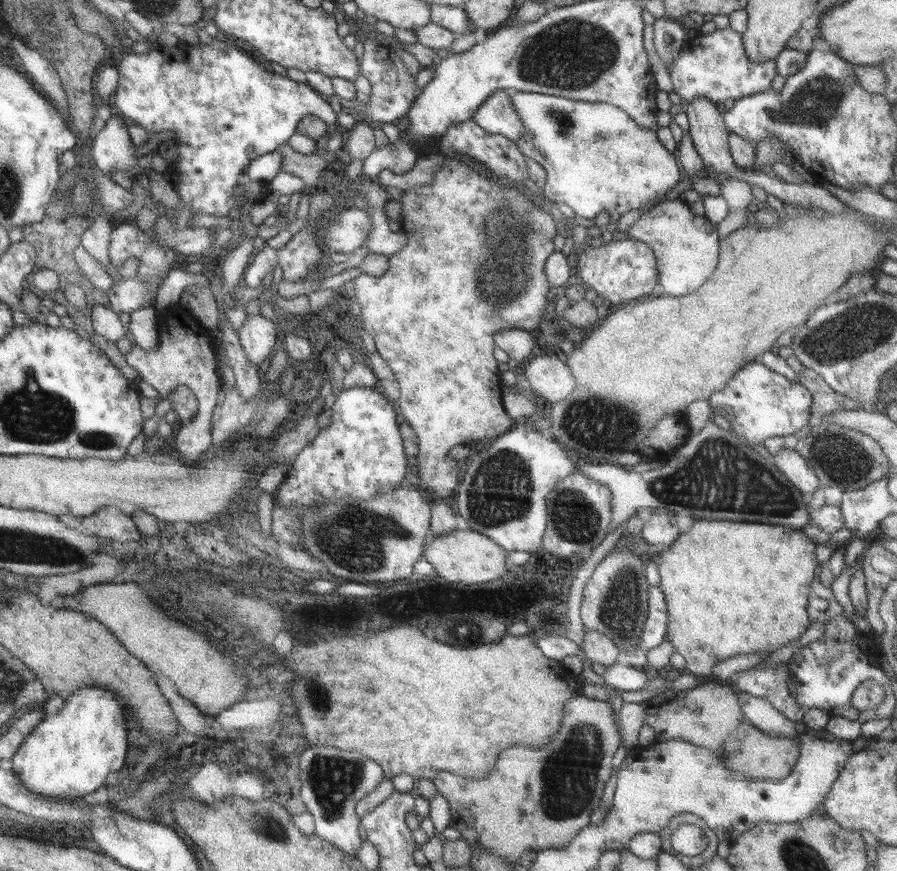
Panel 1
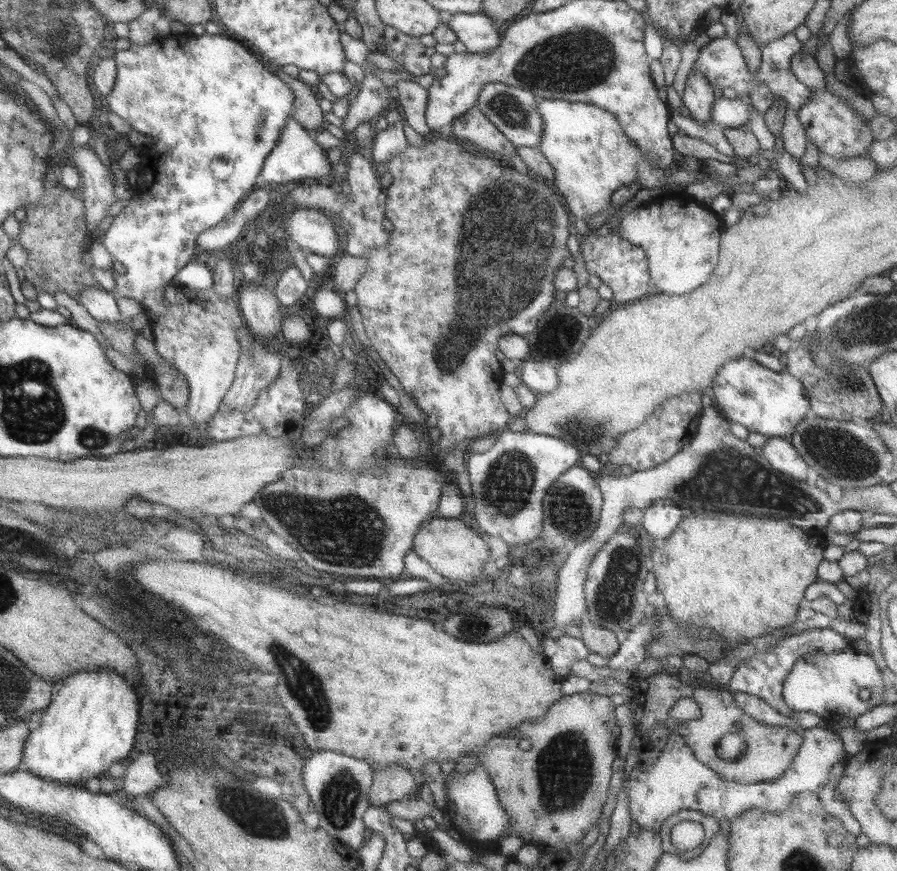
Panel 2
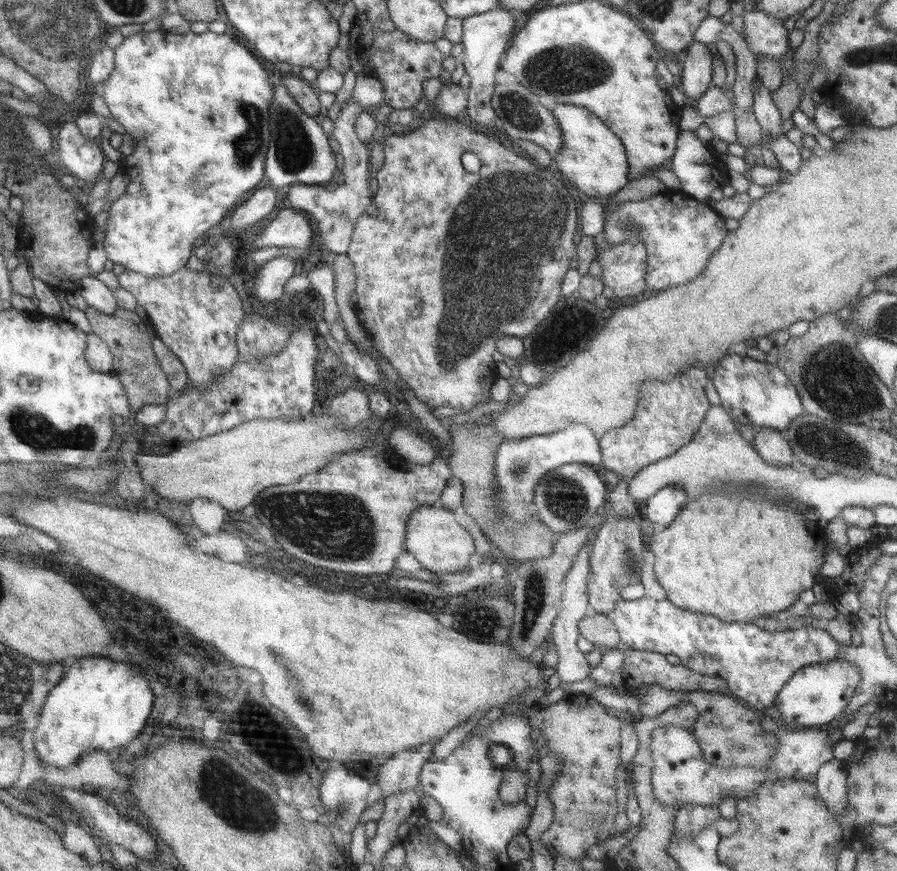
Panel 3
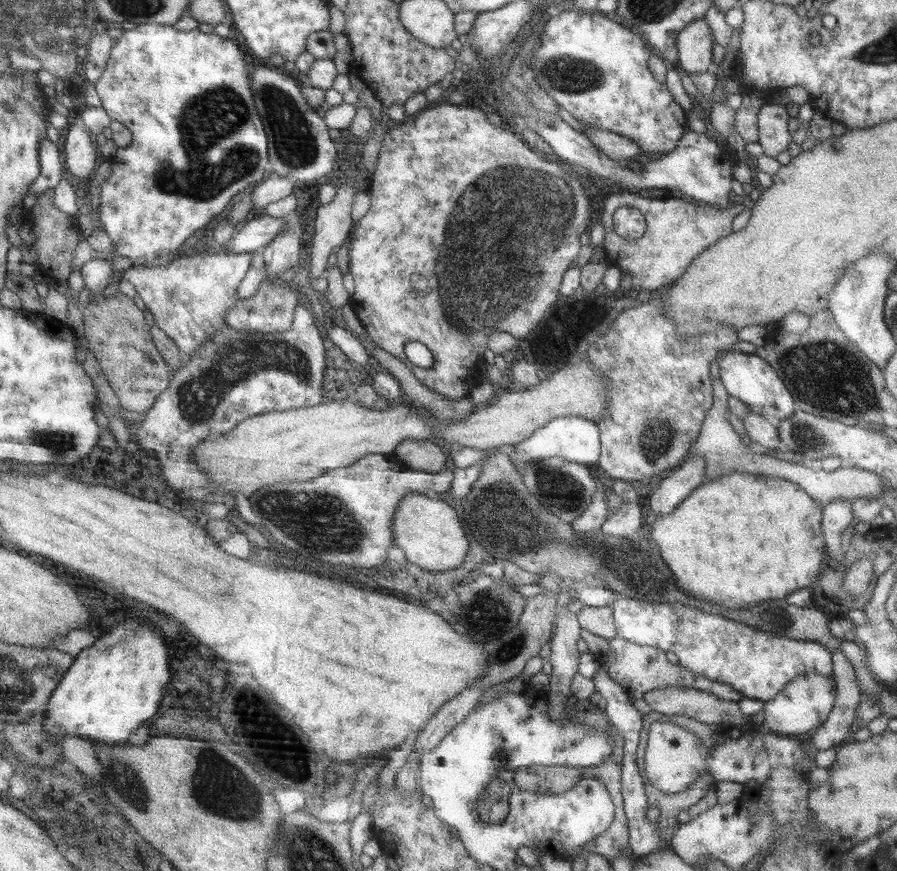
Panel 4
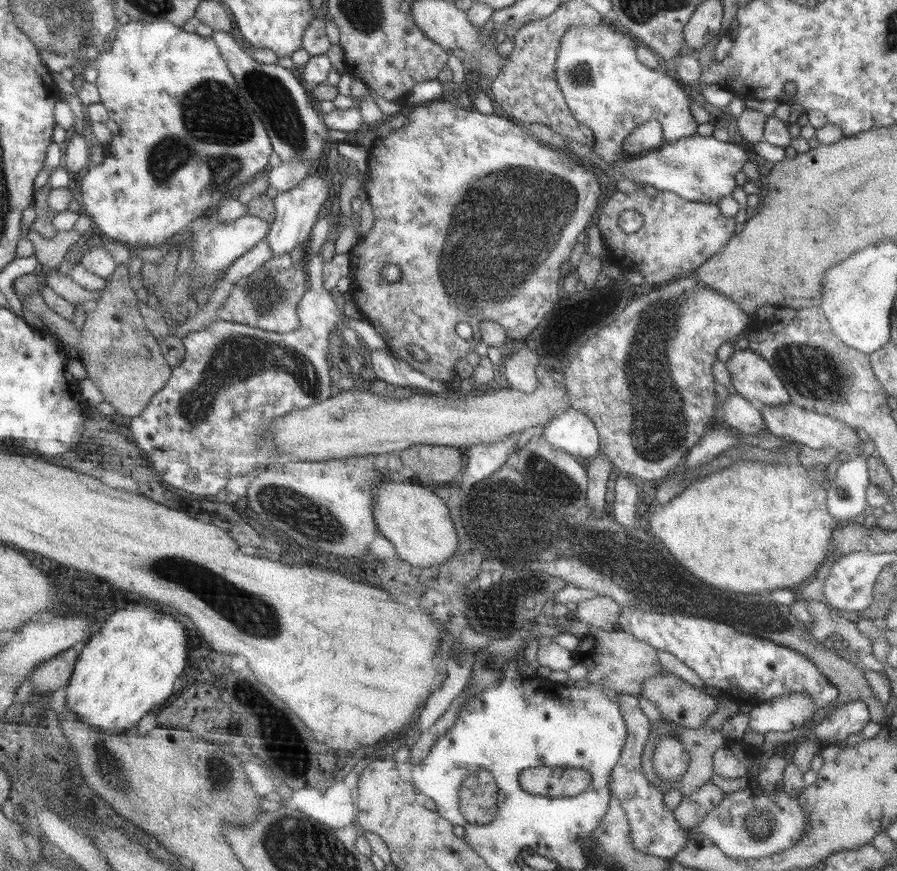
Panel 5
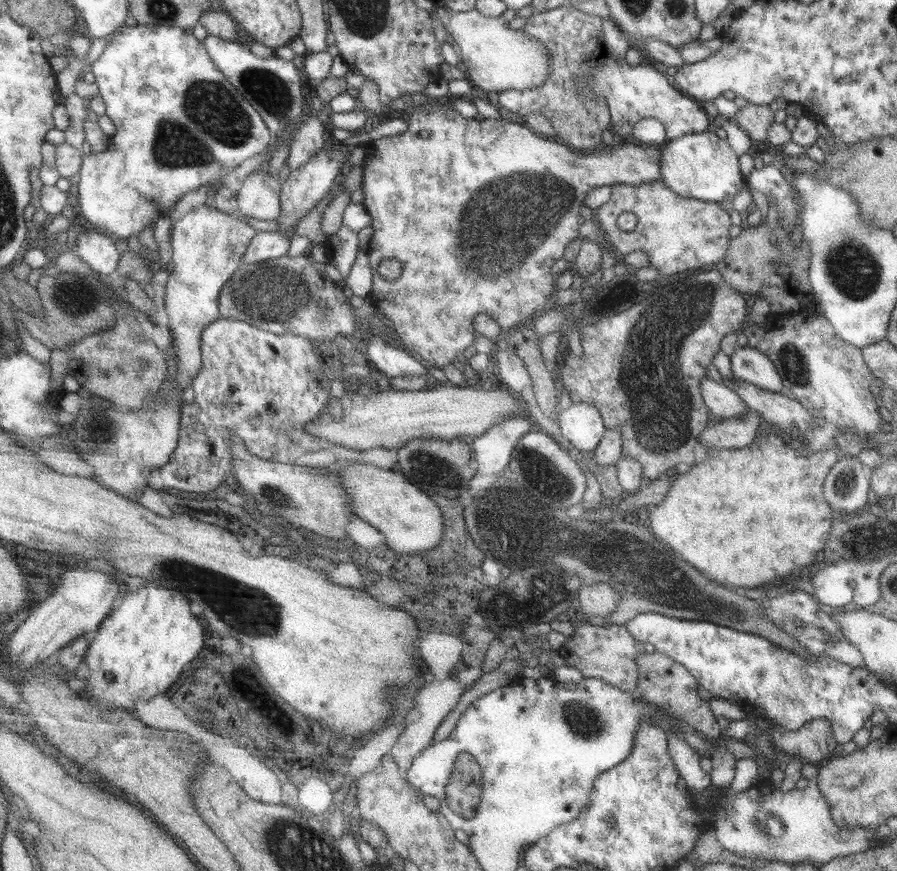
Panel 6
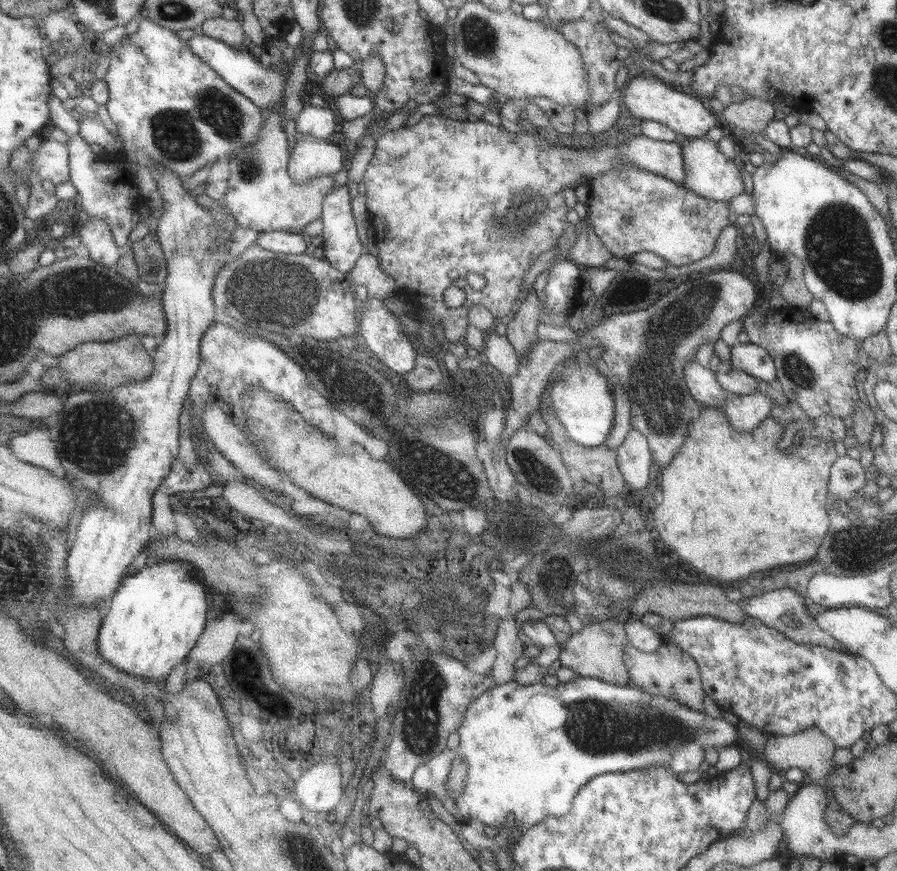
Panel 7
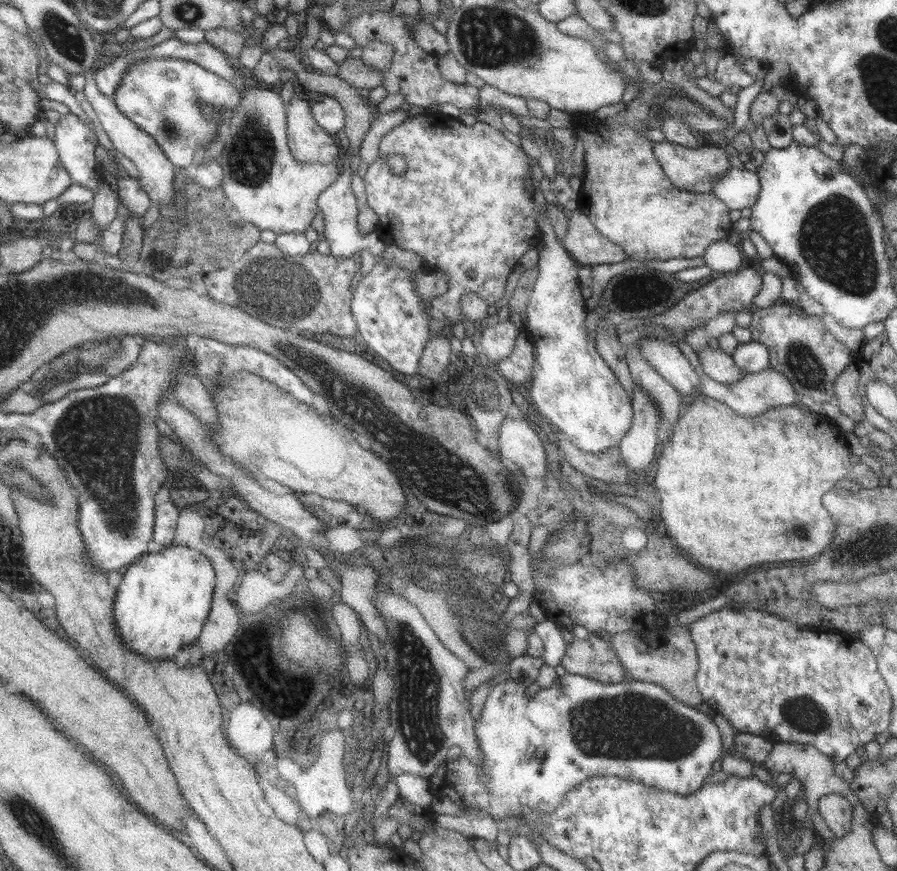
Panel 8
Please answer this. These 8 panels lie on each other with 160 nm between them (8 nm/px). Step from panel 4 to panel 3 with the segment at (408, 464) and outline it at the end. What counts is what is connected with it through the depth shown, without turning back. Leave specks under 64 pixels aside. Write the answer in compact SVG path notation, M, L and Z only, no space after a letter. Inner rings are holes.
M406 427L395 428L385 441L388 448L402 456L408 462L418 465L429 464L435 458L435 452L425 439L417 437Z

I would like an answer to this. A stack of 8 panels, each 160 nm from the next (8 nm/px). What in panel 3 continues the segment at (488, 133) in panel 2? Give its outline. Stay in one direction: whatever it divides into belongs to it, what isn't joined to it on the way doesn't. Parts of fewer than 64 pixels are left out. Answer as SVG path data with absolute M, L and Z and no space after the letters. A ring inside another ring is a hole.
M497 8L488 10L487 12L471 15L462 19L462 51L464 57L462 64L464 72L471 82L469 84L469 92L467 92L467 105L465 115L471 123L470 126L475 127L476 130L487 131L487 133L496 133L493 121L495 116L491 109L491 94L495 85L495 72L500 65L501 57L507 48L510 36L513 34L513 17L515 13L504 8Z

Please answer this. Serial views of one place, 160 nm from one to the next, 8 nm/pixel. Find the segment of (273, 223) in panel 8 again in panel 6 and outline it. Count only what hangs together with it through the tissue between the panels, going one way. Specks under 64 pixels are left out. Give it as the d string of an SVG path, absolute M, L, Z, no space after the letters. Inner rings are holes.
M257 167L243 179L235 200L237 213L244 218L254 218L258 221L276 221L279 216L280 184L276 175L267 175Z

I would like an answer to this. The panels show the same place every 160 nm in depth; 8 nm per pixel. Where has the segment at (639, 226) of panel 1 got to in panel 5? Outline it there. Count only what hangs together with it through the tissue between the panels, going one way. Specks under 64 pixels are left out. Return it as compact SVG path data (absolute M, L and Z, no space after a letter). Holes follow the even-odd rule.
M639 189L631 194L614 190L600 211L593 223L598 227L612 263L625 272L639 272L649 286L661 286L677 276L691 274L696 266L727 244L737 224L733 217L725 218L716 204L685 200L665 190L657 190L657 194L651 197L642 195ZM626 210L636 210L641 214L643 224L639 231L625 233L617 227L620 212Z

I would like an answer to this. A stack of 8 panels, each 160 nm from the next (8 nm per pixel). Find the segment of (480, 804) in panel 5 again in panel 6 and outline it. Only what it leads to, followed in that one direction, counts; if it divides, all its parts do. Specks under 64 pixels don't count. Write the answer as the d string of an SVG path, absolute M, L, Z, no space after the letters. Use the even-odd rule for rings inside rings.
M459 753L444 787L448 807L461 818L471 818L478 809L482 772L469 753Z

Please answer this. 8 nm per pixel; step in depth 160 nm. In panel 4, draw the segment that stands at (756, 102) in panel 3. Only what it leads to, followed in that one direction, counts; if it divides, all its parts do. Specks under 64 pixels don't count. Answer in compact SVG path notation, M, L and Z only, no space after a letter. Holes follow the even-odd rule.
M767 103L761 106L757 112L757 143L761 145L763 155L775 159L788 148L792 139L787 130L787 122L789 117L785 107Z

